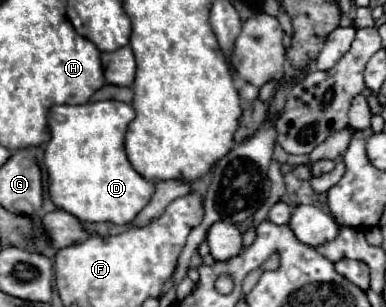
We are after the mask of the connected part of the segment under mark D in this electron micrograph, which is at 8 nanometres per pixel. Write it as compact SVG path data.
M102 100L102 102L86 102L80 106L52 106L48 114L48 124L52 138L46 146L44 166L48 170L48 190L52 202L74 214L84 222L112 222L112 224L130 224L136 214L150 202L154 194L154 182L140 176L126 158L124 150L124 134L128 124L134 120L134 108L126 102L118 100Z

